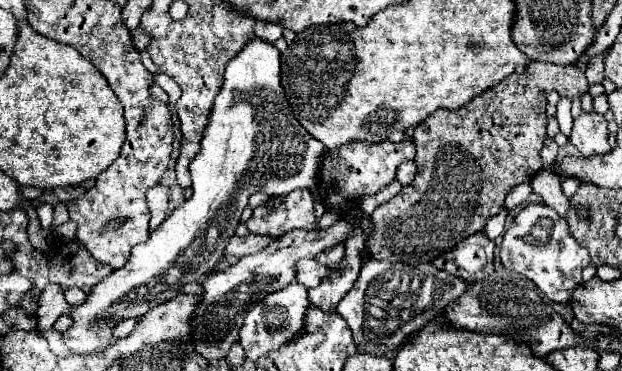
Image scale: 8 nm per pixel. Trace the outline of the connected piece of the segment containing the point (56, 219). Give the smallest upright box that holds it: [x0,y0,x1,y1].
[51,204,69,228]

